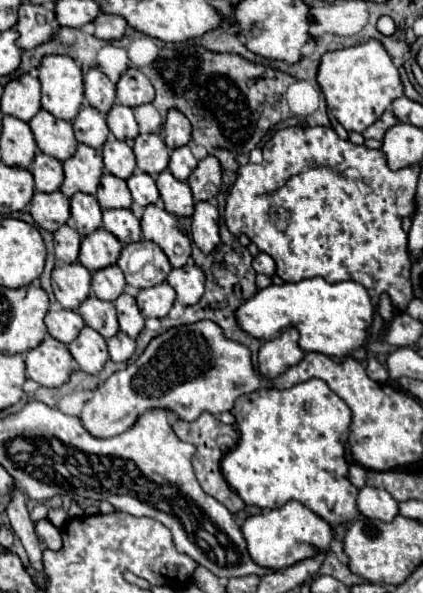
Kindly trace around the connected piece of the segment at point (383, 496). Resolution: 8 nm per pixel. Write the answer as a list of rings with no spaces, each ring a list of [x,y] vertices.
[[[367,485],[359,489],[357,509],[363,517],[381,519],[381,521],[391,521],[399,513],[397,501],[385,489],[367,487]]]

